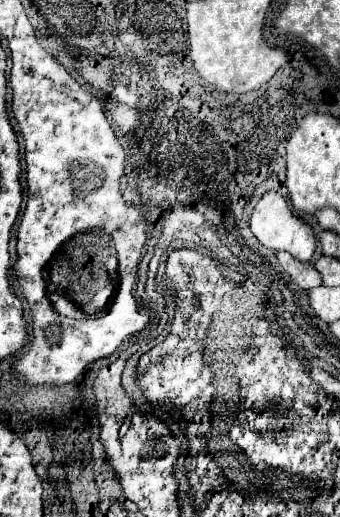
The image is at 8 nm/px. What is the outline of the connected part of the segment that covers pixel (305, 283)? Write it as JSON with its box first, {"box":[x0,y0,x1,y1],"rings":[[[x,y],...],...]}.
{"box":[276,252,322,290],"rings":[[[278,252],[276,256],[278,256],[280,266],[292,276],[292,280],[294,280],[300,288],[310,290],[310,288],[316,288],[316,286],[322,284],[320,272],[316,272],[314,264],[310,264],[310,262],[300,262],[300,260],[296,260],[292,254],[288,254],[288,252]]]}

